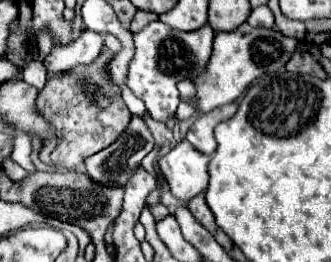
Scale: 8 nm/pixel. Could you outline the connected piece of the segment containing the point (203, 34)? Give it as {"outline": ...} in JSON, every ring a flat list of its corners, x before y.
{"outline":[[160,20,150,22,138,34,134,34,136,54,128,70,128,88,146,104,148,114,156,122,166,122,170,116,174,116,178,108,176,84,184,78,196,82,196,78,206,70,206,62,210,60,212,54,212,40,214,30,208,24,198,30,184,32,170,28]]}

